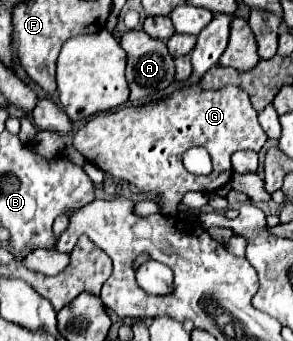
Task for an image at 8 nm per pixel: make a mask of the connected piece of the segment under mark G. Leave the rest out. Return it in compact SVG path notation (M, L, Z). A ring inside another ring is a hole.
M196 84L188 88L180 88L160 104L148 104L142 108L118 108L112 112L92 116L74 134L74 148L82 152L88 162L96 164L98 168L110 172L116 178L134 184L144 192L158 192L160 206L162 206L160 212L164 216L176 216L176 206L180 204L182 196L190 190L202 194L214 194L216 190L224 188L232 180L230 156L236 150L260 152L264 144L266 144L266 134L260 130L260 124L256 120L256 110L252 108L248 94L238 86L226 86L222 90L212 90L212 92L200 90ZM192 146L204 146L208 150L214 164L208 176L190 174L184 167L182 161L184 152L190 150Z

